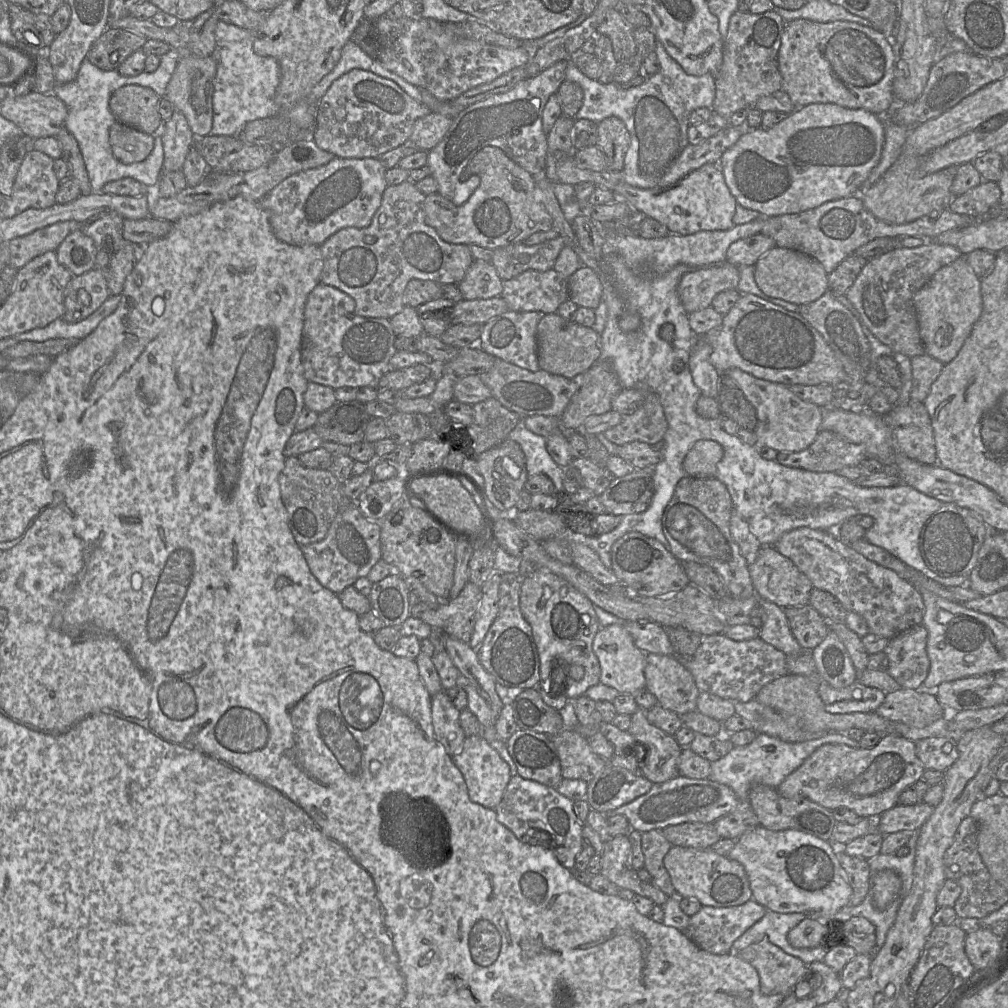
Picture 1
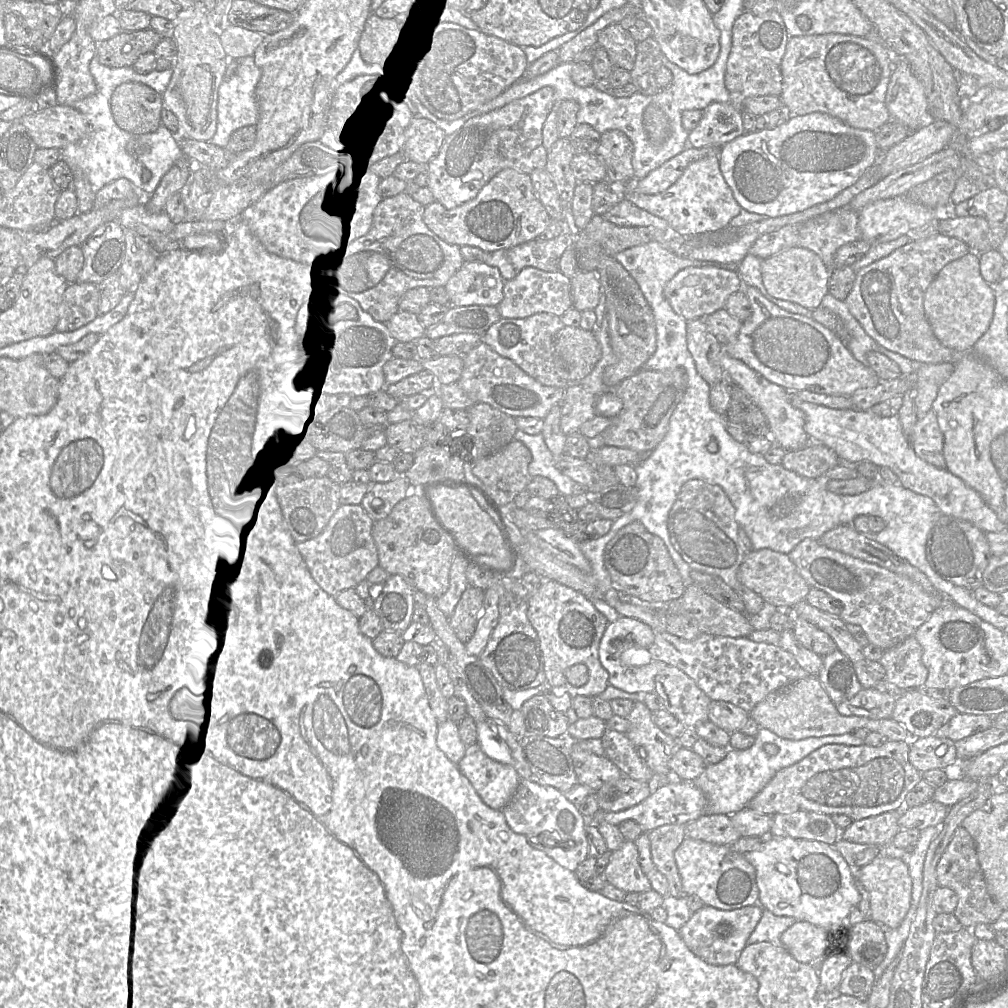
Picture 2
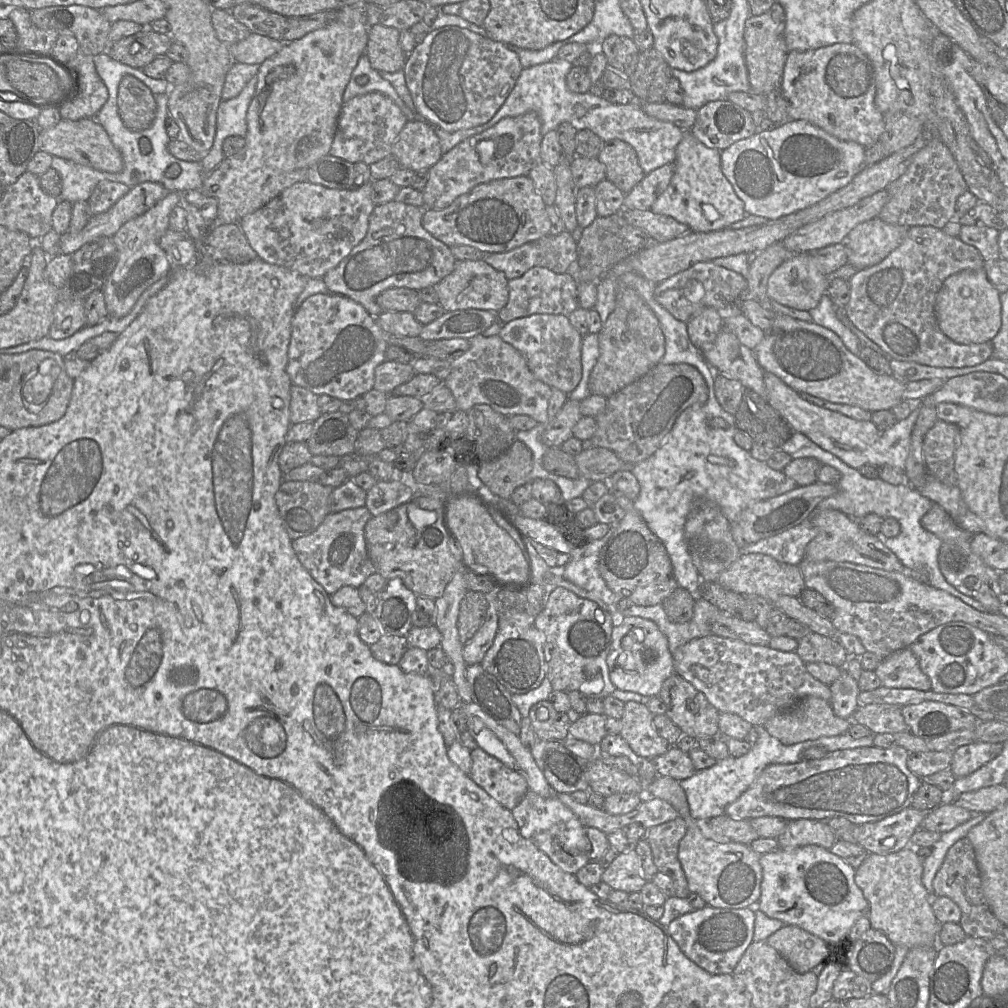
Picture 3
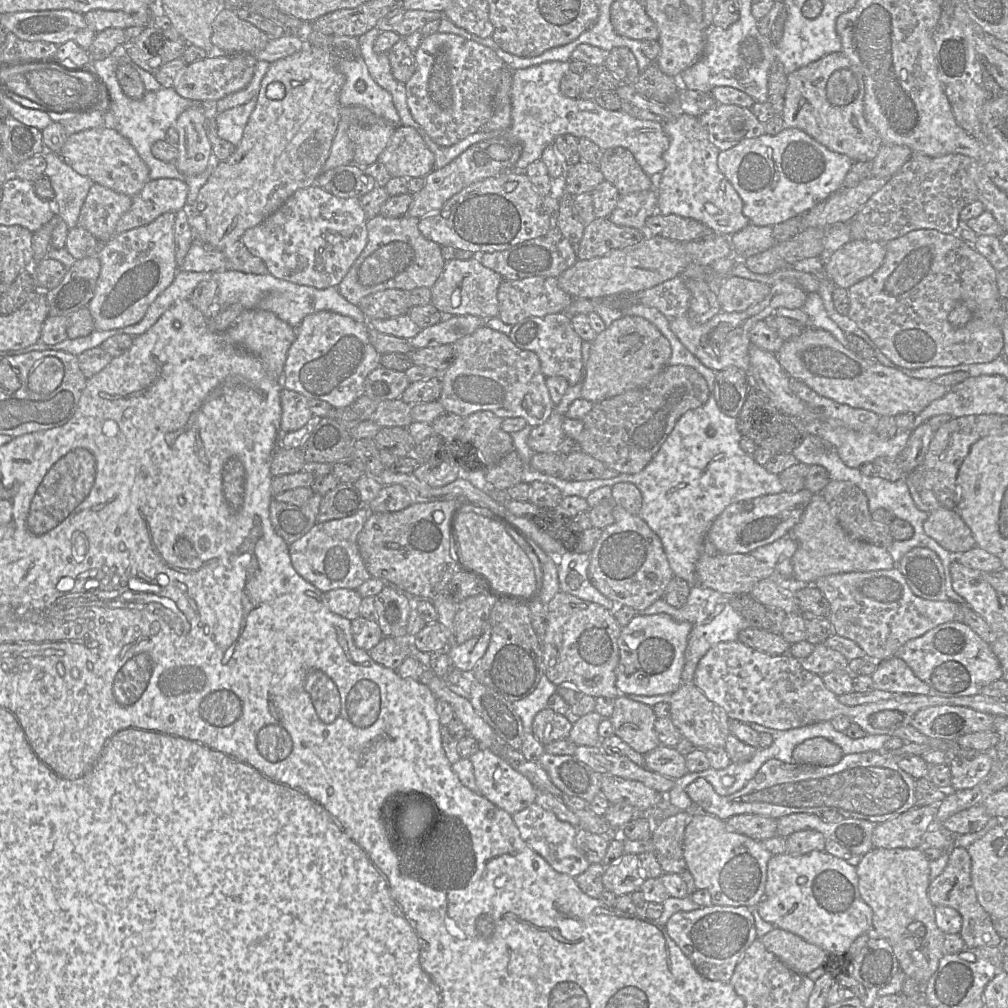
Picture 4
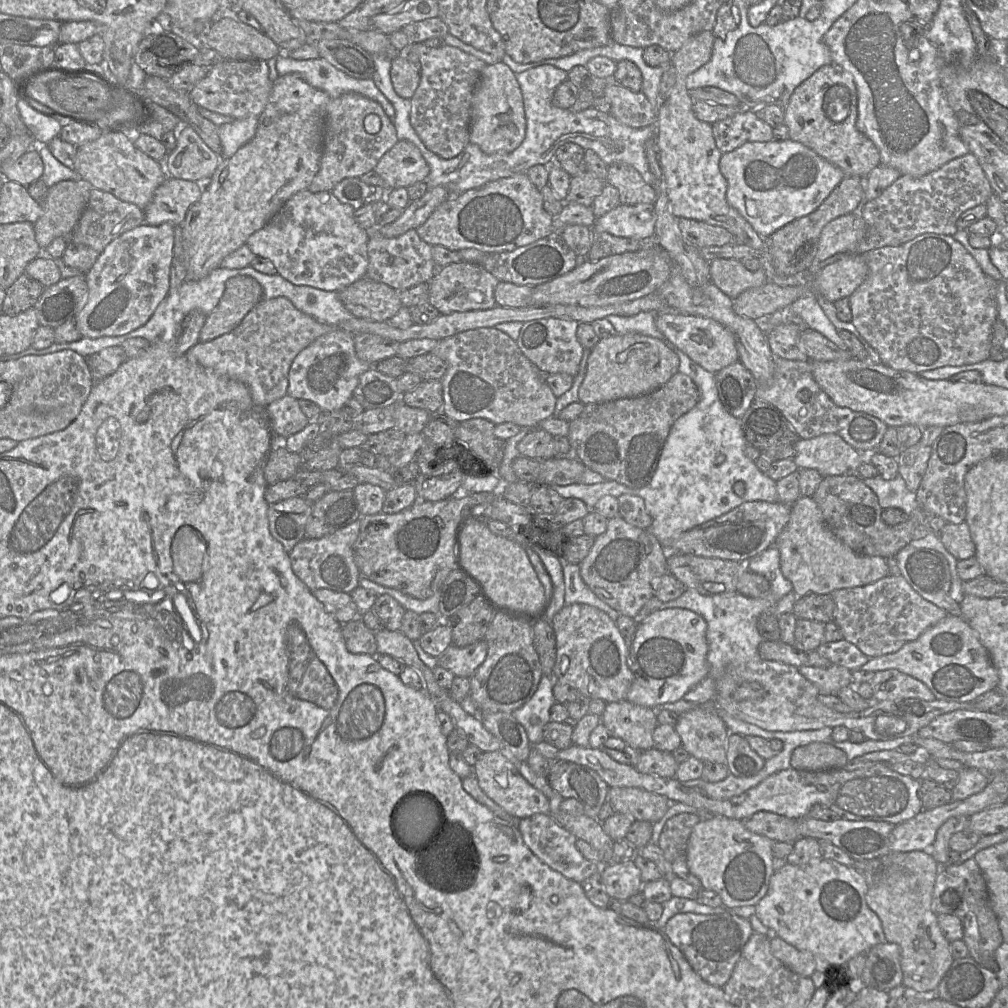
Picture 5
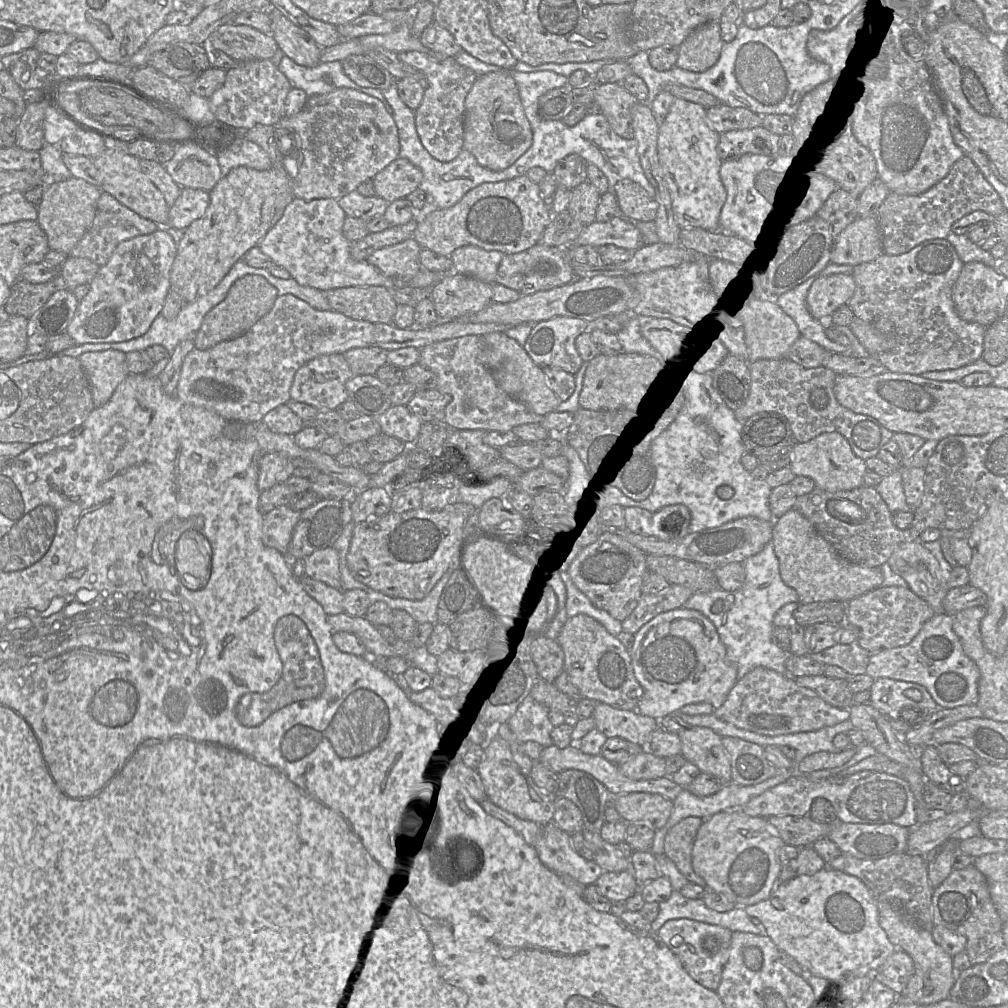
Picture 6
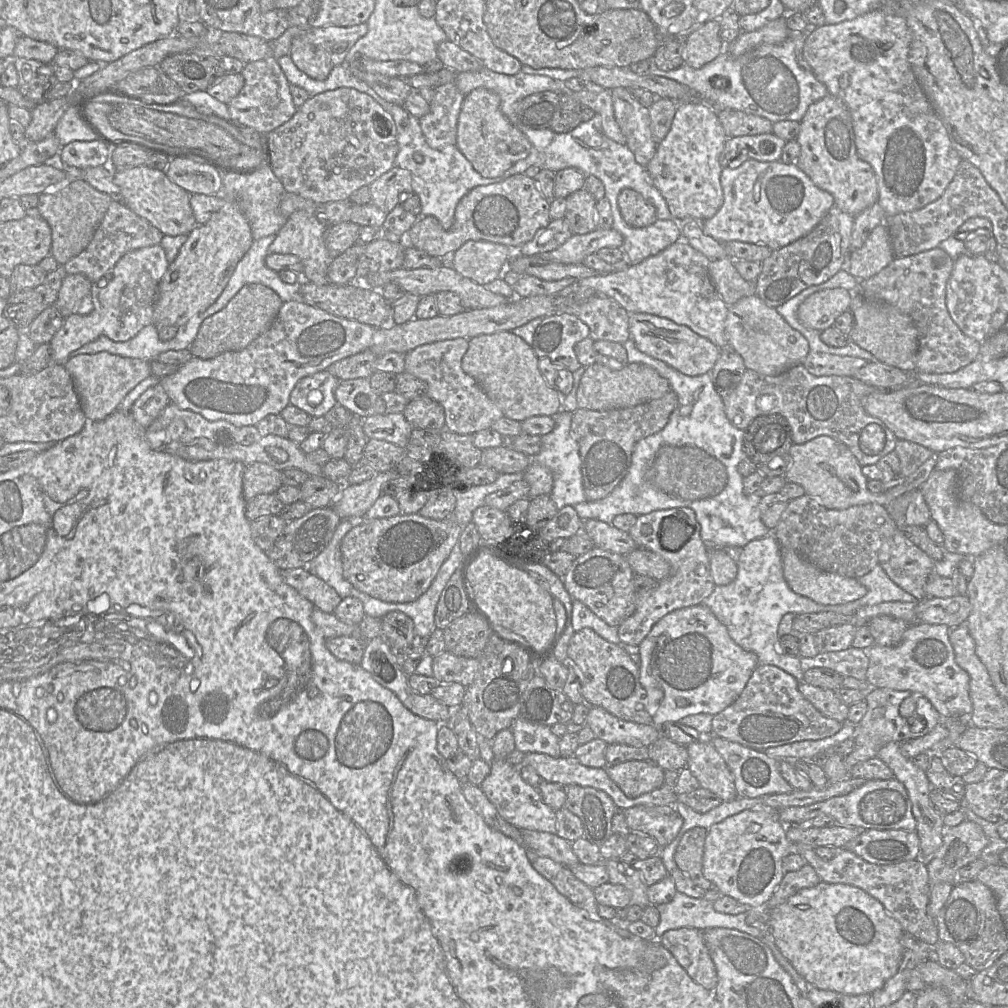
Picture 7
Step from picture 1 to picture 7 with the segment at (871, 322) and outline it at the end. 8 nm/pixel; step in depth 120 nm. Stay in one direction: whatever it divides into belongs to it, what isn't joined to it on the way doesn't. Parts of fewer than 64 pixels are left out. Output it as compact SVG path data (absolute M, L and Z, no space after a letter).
M936 247L906 257L894 257L880 272L868 279L858 281L858 293L863 298L893 305L913 320L918 330L919 341L915 372L952 373L971 363L980 351L981 343L960 330L946 306L946 285L953 266L954 260L943 249Z

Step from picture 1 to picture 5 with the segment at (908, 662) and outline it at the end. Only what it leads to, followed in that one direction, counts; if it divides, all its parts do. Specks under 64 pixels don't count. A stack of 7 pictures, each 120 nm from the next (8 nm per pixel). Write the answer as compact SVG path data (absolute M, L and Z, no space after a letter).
M896 669L875 672L870 684L873 689L874 702L887 700L902 702L910 698L923 701L936 699L923 682Z

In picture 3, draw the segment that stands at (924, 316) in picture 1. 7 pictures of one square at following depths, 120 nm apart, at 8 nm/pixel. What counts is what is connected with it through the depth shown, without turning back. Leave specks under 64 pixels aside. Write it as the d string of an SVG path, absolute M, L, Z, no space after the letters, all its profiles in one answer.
M984 269L963 270L943 282L935 298L934 311L941 331L959 344L991 341L1001 325L1000 293L987 279Z

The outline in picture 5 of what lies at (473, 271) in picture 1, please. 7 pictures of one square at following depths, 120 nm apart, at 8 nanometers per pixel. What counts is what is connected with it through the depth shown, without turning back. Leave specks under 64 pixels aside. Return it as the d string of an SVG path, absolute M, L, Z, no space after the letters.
M467 261L451 263L439 268L429 282L428 301L439 311L440 315L448 315L453 312L488 310L496 306L494 292L499 282L481 264Z

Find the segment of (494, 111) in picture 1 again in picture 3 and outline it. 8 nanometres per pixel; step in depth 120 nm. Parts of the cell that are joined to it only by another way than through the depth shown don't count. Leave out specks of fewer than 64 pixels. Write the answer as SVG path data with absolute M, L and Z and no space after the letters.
M527 112L515 117L501 119L494 126L473 135L442 155L441 159L428 171L429 179L423 189L423 209L441 210L448 207L459 196L468 193L479 184L502 178L528 175L541 161L541 122L535 112Z

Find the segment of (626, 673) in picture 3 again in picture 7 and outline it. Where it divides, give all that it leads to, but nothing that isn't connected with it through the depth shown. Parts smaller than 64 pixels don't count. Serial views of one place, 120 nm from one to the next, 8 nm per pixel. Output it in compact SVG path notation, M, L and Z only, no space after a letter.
M703 604L668 613L653 625L638 647L640 683L644 689L659 686L664 694L652 716L657 728L689 715L720 713L742 693L759 664L757 655L737 645L726 626Z

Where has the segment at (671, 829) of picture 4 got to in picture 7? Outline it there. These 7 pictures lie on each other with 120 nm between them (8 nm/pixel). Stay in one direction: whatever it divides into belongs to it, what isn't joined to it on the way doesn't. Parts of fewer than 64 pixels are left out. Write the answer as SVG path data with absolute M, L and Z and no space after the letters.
M694 827L686 831L676 848L674 860L678 868L705 891L717 889L714 883L703 875L703 855L707 829Z

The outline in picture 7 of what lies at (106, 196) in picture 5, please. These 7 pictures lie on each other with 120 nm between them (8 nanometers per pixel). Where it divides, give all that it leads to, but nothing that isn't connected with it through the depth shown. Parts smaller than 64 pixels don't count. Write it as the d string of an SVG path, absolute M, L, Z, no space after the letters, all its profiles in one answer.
M112 201L89 245L64 264L67 274L82 274L92 283L111 272L116 263L128 252L161 243L164 234L150 222L141 218L123 202Z

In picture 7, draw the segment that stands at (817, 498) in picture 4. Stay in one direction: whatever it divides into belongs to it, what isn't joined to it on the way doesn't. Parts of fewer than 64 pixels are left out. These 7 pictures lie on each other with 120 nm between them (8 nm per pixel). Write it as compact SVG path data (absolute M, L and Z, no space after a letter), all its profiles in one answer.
M780 546L783 575L790 589L823 605L839 605L863 597L867 589L858 579L825 572Z

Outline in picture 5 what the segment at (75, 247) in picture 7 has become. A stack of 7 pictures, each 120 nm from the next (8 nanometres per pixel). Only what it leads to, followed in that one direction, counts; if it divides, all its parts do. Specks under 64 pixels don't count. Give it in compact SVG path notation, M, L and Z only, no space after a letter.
M84 179L64 180L48 188L48 195L43 204L43 214L33 224L35 239L42 250L55 238L67 238L71 235L87 206L92 189L93 186Z

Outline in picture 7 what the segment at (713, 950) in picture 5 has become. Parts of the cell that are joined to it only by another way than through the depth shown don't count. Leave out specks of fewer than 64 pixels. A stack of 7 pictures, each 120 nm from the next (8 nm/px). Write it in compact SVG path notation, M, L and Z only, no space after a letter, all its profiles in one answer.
M688 927L668 930L661 936L660 942L696 983L714 991L718 976L705 945L703 931Z

